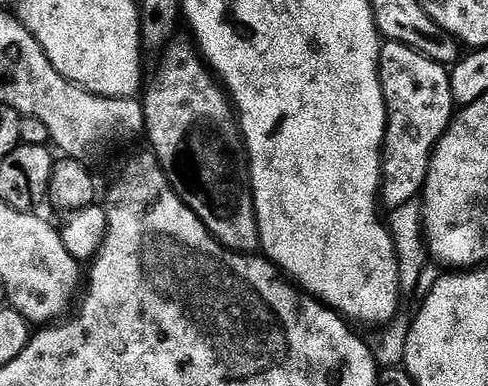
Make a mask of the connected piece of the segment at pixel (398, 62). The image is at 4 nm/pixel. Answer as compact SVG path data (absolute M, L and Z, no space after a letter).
M385 42L380 49L380 84L388 114L382 152L380 199L385 208L413 202L423 192L432 151L452 123L454 104L449 68L401 43Z

